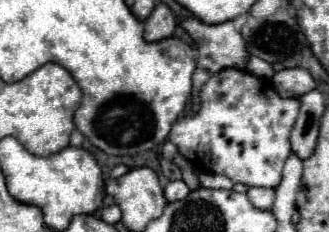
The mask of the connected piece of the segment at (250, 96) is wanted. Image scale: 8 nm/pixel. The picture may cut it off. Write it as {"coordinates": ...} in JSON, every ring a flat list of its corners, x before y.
{"coordinates":[[226,68,218,74,212,74,210,80,200,90,200,110,196,114,182,114,172,130,168,140,176,144,178,152,188,158,196,168,204,168,216,174,226,174,232,182,242,182,250,186,276,188,282,180,282,166,290,156,290,132,300,110,298,98,280,98,276,90,260,78,240,70]]}

